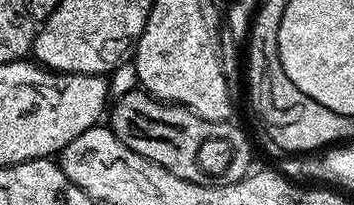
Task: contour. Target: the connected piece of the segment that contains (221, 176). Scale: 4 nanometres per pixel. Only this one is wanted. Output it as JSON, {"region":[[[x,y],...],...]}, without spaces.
{"region":[[[141,88],[128,91],[113,99],[108,110],[108,125],[110,131],[121,142],[128,144],[132,152],[168,168],[176,176],[180,176],[189,182],[195,182],[201,186],[223,186],[240,180],[245,174],[251,173],[250,166],[250,142],[246,134],[238,126],[233,126],[233,121],[213,122],[196,116],[185,106],[173,106],[170,102],[161,102],[159,98],[153,98]]]}

